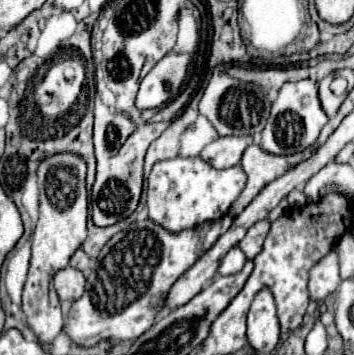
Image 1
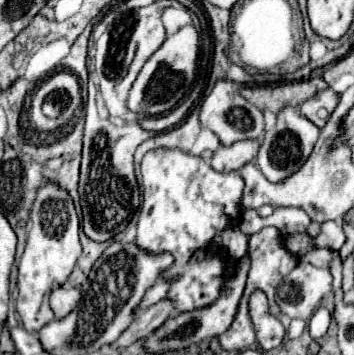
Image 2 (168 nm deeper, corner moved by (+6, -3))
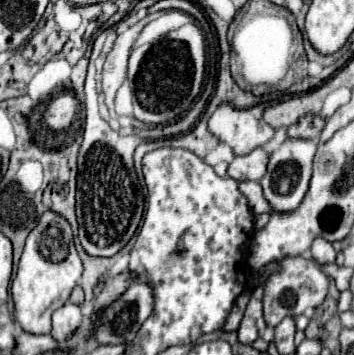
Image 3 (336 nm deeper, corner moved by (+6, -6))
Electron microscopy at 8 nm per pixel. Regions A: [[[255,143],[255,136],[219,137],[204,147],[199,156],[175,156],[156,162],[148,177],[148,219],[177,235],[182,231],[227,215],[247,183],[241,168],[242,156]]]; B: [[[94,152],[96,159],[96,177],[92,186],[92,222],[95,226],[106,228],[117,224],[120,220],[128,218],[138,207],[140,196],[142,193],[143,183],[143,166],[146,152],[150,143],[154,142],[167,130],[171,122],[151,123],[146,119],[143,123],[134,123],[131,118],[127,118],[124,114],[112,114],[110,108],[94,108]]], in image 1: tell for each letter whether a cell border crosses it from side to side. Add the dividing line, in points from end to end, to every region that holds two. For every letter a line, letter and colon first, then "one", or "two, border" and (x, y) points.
A: two, border (199, 156), (217, 169), (224, 169), (236, 164), (240, 165)
B: one

